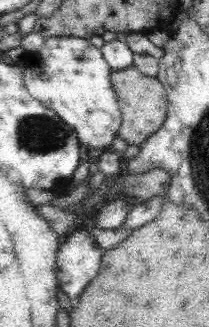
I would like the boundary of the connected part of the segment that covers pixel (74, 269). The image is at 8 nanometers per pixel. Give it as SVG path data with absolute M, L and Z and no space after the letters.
M88 229L72 231L59 243L56 254L57 283L73 304L99 273L104 249Z

